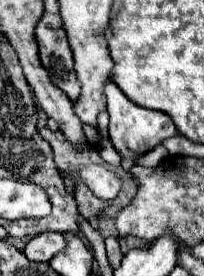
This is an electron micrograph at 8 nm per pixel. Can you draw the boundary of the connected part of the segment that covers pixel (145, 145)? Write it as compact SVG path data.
M107 81L105 95L107 95L107 111L111 115L109 139L111 139L115 151L121 157L137 159L137 157L145 155L147 151L155 149L163 139L177 135L177 129L175 129L175 125L173 125L173 121L171 121L171 117L167 113L151 111L151 109L145 109L145 107L139 107L139 105L131 103L113 81Z

